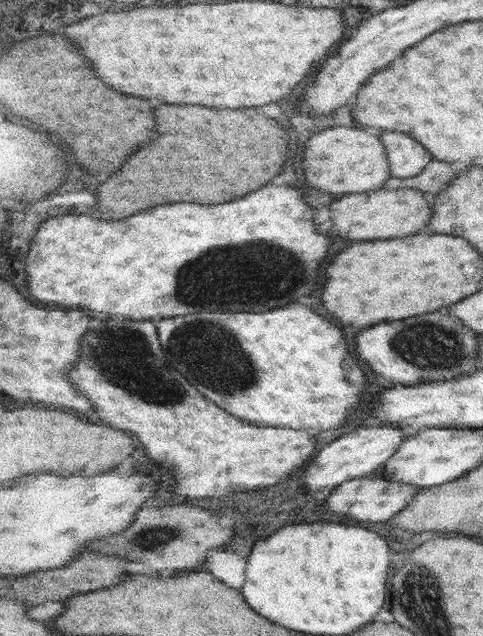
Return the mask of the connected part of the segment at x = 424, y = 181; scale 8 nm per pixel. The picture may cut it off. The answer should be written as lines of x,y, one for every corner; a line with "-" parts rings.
432,161
432,165
427,165
418,176
398,178
393,175
382,188
387,190
410,188
425,192
432,197
434,193
442,193
444,189
448,189
454,177
456,177
456,171
448,163

